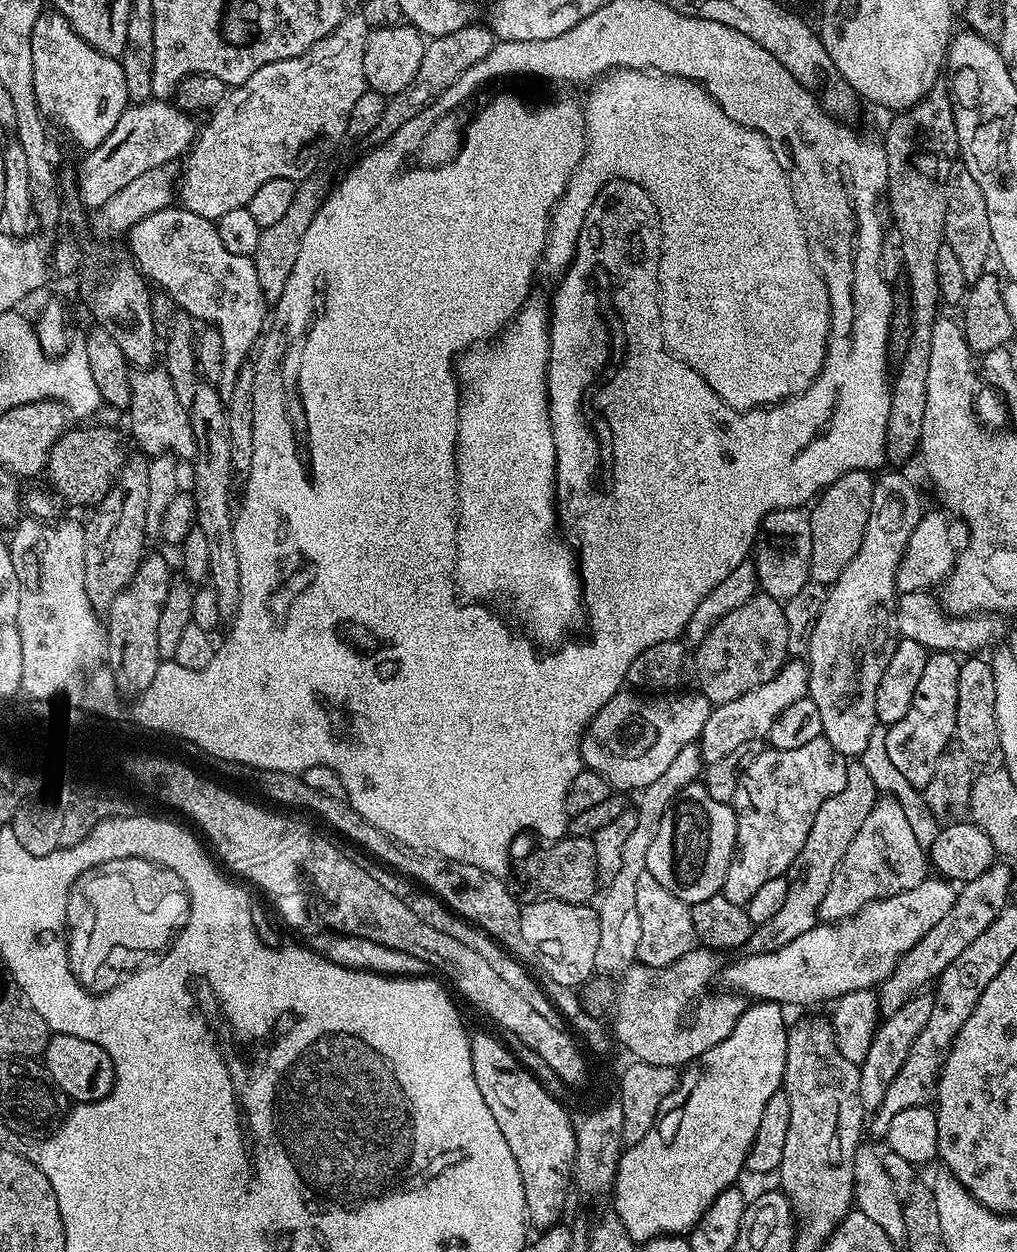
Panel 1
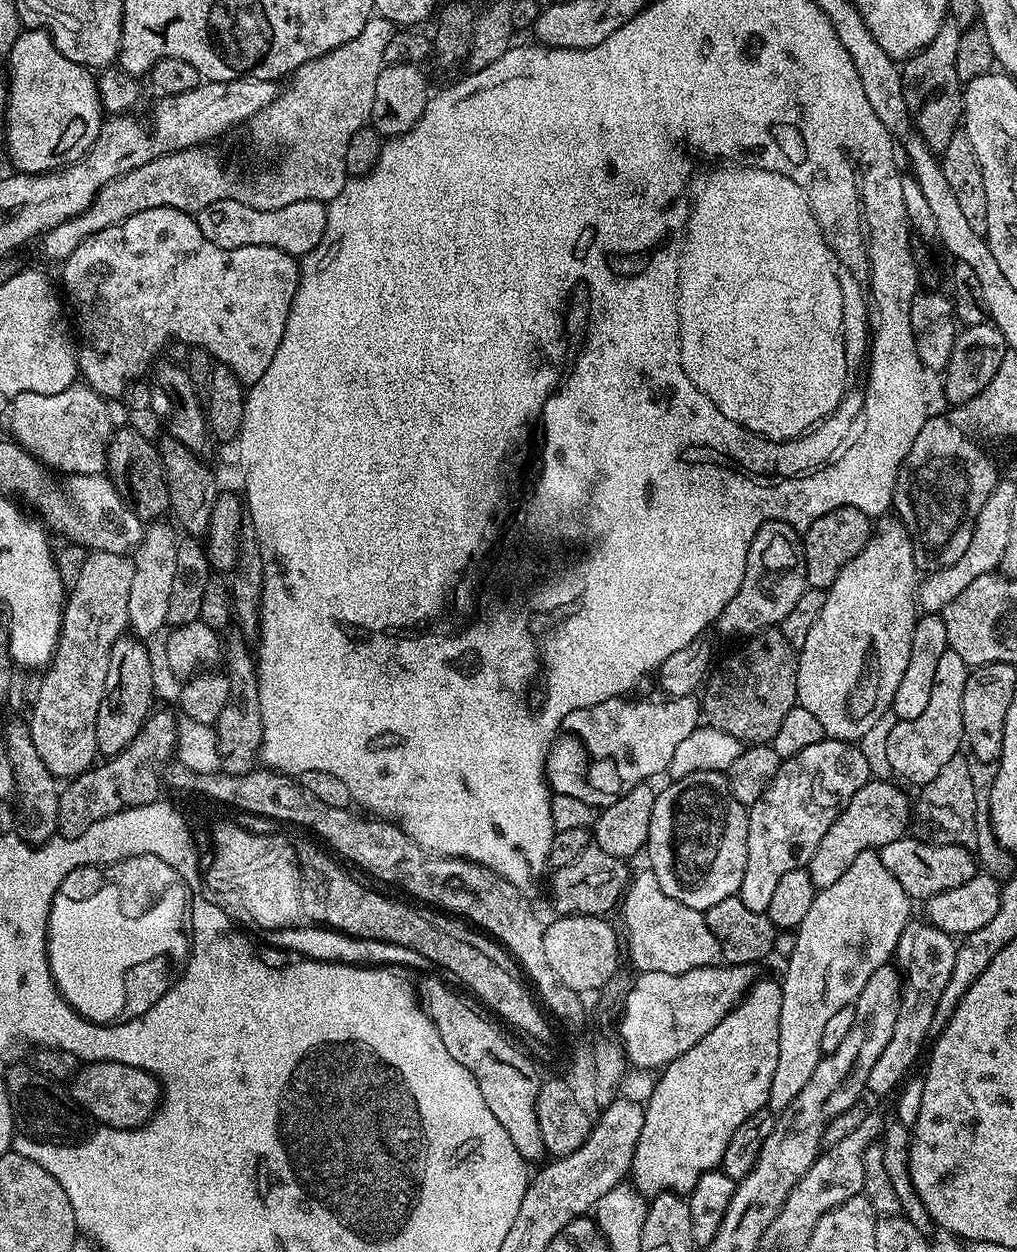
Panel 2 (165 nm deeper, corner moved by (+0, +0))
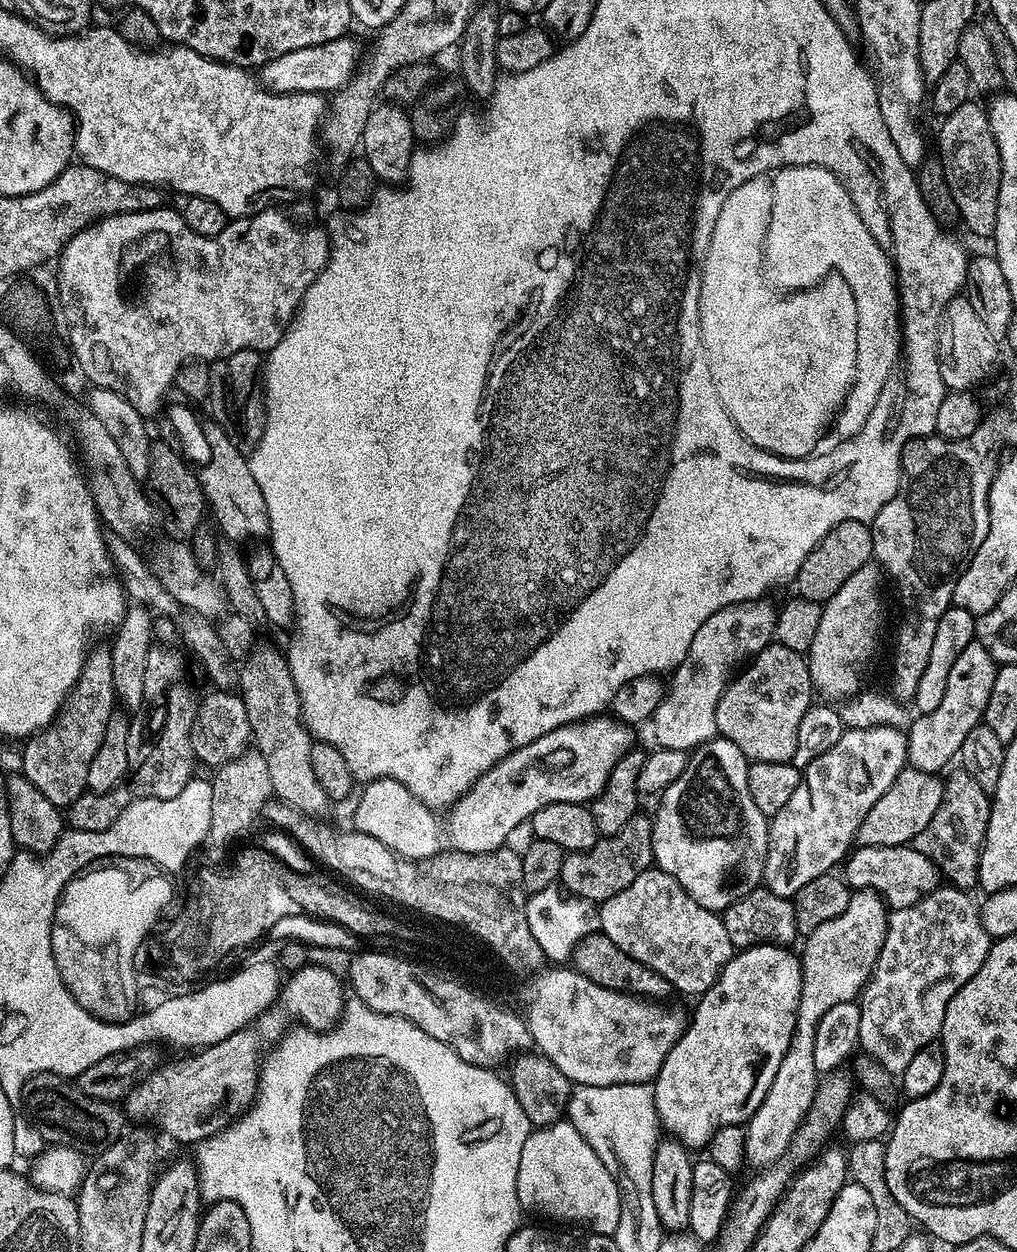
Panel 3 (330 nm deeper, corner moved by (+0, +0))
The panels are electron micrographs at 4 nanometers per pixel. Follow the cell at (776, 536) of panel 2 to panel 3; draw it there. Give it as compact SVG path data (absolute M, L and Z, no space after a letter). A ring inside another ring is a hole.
M748 601L724 607L699 627L686 658L673 669L664 697L650 722L659 747L690 752L717 737L717 704L736 668L767 648L773 639L777 613L774 606L765 602Z

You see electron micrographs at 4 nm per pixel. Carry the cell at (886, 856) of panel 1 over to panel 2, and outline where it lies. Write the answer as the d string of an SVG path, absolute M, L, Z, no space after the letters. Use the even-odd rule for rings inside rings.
M865 850L850 862L846 874L838 878L830 886L819 889L810 906L806 918L802 918L799 928L795 929L796 944L787 953L788 977L782 980L782 1018L778 1022L778 1066L774 1070L774 1082L770 1086L770 1097L784 1096L785 1101L792 1100L806 1082L810 1082L810 1074L814 1074L814 1066L818 1066L822 1030L826 1030L826 1022L842 1006L856 1003L858 994L862 994L862 986L874 970L893 959L898 938L904 927L909 924L914 907L913 901L902 890L894 874L882 866L879 851Z

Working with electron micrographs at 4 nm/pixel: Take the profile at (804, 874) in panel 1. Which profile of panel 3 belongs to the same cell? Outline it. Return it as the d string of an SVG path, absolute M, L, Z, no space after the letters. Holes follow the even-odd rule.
M905 766L898 774L886 794L870 806L870 814L856 831L855 843L860 846L898 846L909 845L931 816L938 810L943 798L944 786L939 775L919 772Z

